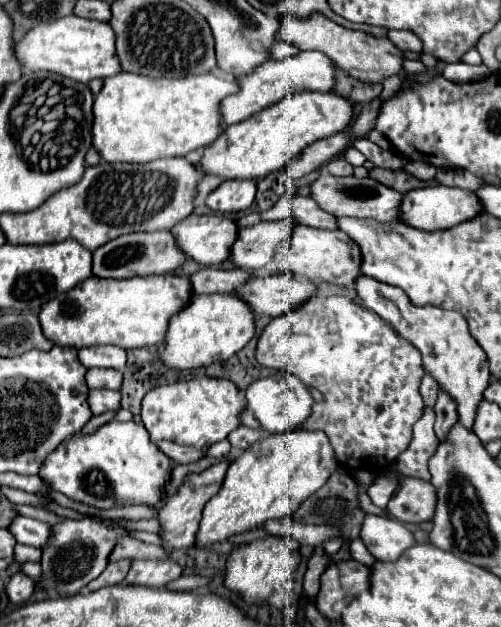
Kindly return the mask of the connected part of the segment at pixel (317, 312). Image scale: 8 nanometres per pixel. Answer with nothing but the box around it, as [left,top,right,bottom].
[255,295,425,473]

